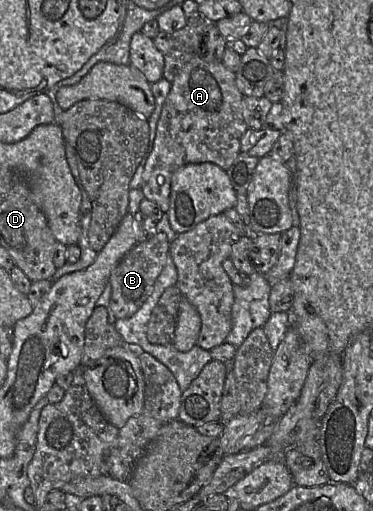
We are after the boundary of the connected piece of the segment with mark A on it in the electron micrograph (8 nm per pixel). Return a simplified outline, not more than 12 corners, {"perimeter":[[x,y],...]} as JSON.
{"perimeter":[[195,56],[171,82],[141,191],[166,213],[173,173],[224,170],[249,128],[236,75]]}

